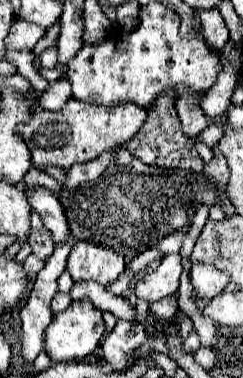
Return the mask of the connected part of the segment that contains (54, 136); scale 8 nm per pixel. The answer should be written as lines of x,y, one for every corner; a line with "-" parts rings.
70,99
58,111
34,111
32,119
26,125
20,125
18,131
32,151
32,165
36,169
42,169
44,165
66,169
74,163
96,159
102,151
128,143
140,131
142,123
146,121
146,113
148,109
138,107
136,103
106,107
100,103
82,103
78,99

